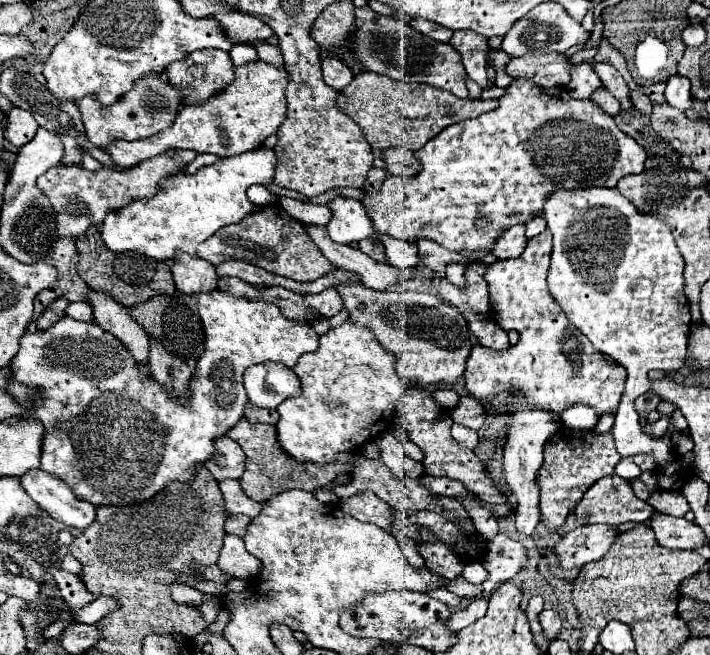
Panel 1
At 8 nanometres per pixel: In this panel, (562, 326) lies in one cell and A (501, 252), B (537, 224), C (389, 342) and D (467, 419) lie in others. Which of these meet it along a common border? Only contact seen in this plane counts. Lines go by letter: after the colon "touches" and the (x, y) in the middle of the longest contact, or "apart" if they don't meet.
A: touches (518, 255)
B: touches (538, 235)
C: touches (466, 361)
D: touches (480, 400)

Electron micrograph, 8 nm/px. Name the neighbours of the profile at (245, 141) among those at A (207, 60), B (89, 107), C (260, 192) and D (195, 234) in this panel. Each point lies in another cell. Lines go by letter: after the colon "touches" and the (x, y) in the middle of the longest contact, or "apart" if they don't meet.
A: touches (215, 94)
B: touches (145, 137)
C: apart
D: touches (242, 152)

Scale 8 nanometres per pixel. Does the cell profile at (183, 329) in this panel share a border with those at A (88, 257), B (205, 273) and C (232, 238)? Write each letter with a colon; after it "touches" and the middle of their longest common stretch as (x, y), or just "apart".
A: touches (152, 297)
B: touches (186, 292)
C: apart

